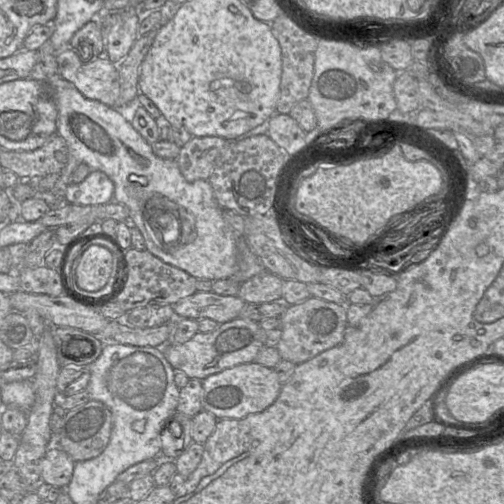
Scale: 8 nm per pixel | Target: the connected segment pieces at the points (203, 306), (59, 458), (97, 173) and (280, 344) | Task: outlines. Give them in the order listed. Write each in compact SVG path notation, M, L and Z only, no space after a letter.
M196 291L173 305L177 319L212 319L219 324L239 317L246 305L238 295L223 296L212 291Z
M51 446L42 459L42 481L48 485L66 488L74 471L75 461L57 446Z
M92 169L81 183L70 183L65 189L65 200L72 204L106 204L113 198L113 181L104 172L96 169Z
M310 296L300 303L288 305L279 318L282 324L282 334L276 343L276 348L281 359L296 365L339 345L343 340L347 326L345 304L329 302L314 296Z

